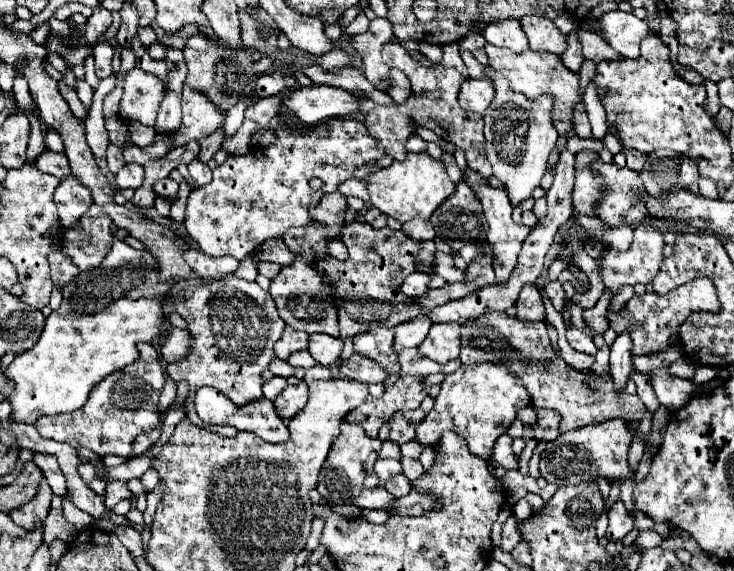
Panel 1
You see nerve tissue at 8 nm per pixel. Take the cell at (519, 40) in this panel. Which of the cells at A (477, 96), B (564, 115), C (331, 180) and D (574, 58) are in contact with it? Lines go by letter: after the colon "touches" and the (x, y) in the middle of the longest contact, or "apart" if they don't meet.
A: apart
B: touches (507, 48)
C: apart
D: apart

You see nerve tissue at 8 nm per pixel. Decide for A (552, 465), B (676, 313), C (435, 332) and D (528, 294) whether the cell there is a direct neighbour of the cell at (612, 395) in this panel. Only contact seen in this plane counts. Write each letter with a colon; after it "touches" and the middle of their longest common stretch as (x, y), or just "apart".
A: touches (594, 424)
B: apart
C: touches (460, 344)
D: touches (527, 321)

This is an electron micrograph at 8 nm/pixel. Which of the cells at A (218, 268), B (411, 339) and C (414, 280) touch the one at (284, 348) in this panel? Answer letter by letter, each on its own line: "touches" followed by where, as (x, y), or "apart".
A: apart
B: apart
C: apart

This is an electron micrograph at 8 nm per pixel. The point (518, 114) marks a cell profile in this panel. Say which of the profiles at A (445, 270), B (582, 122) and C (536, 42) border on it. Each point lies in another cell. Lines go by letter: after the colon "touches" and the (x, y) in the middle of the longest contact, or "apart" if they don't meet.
A: apart
B: apart
C: apart

